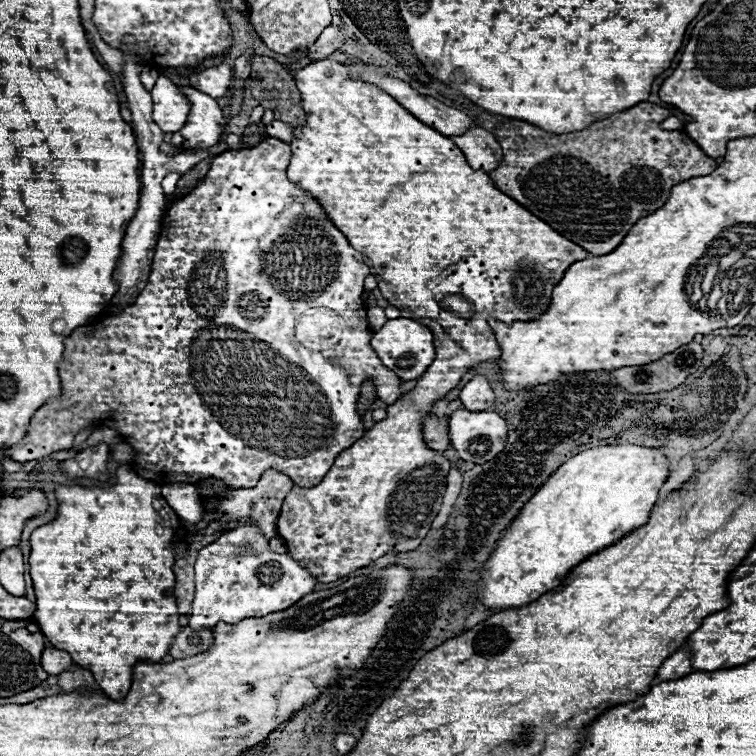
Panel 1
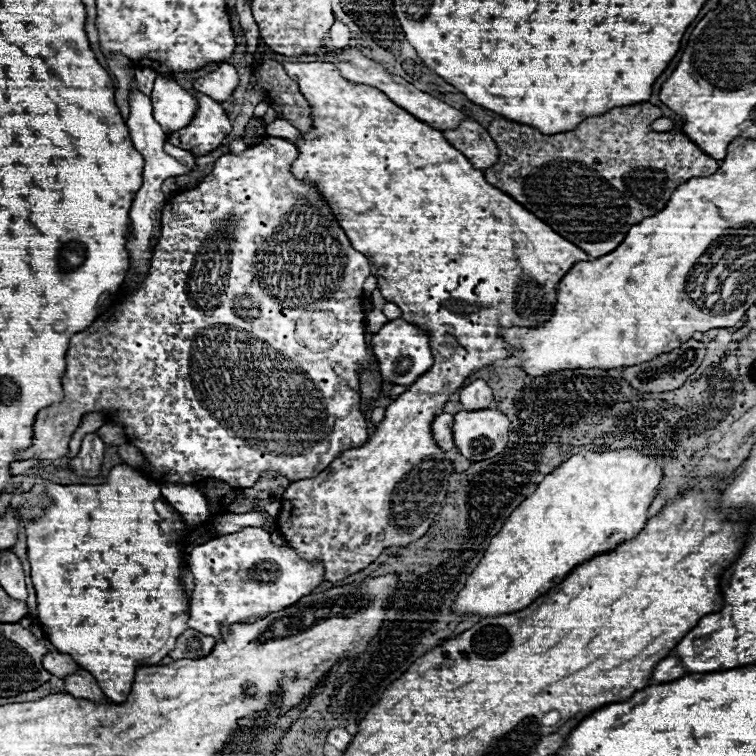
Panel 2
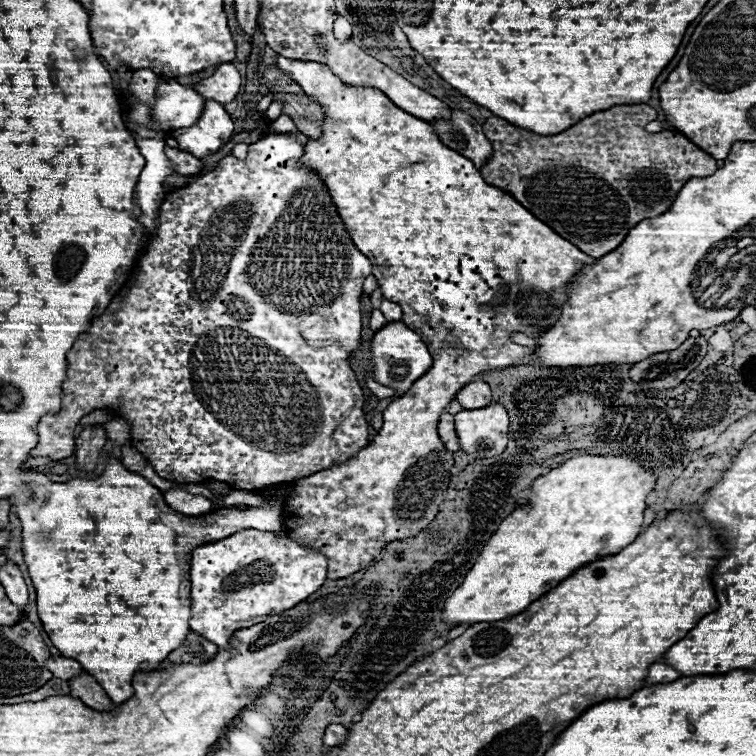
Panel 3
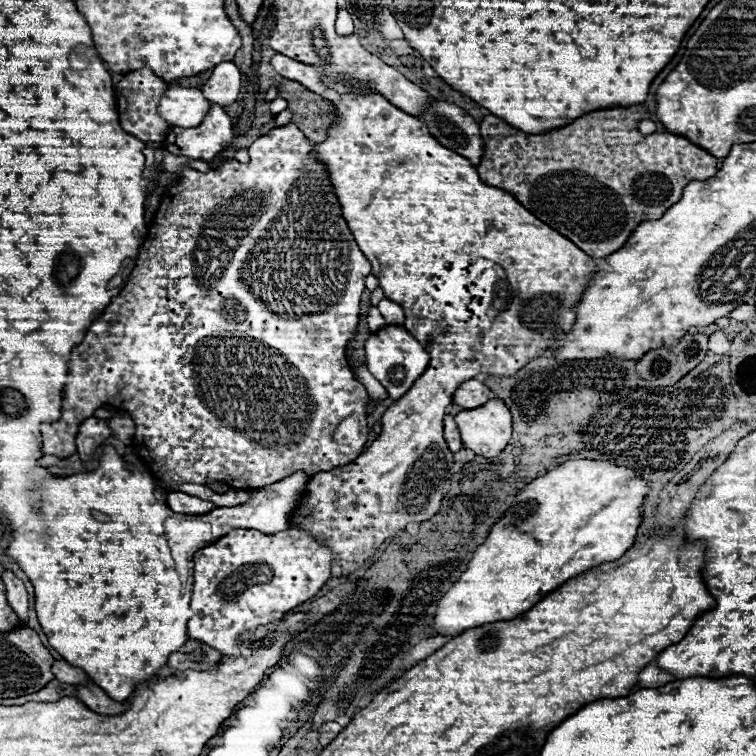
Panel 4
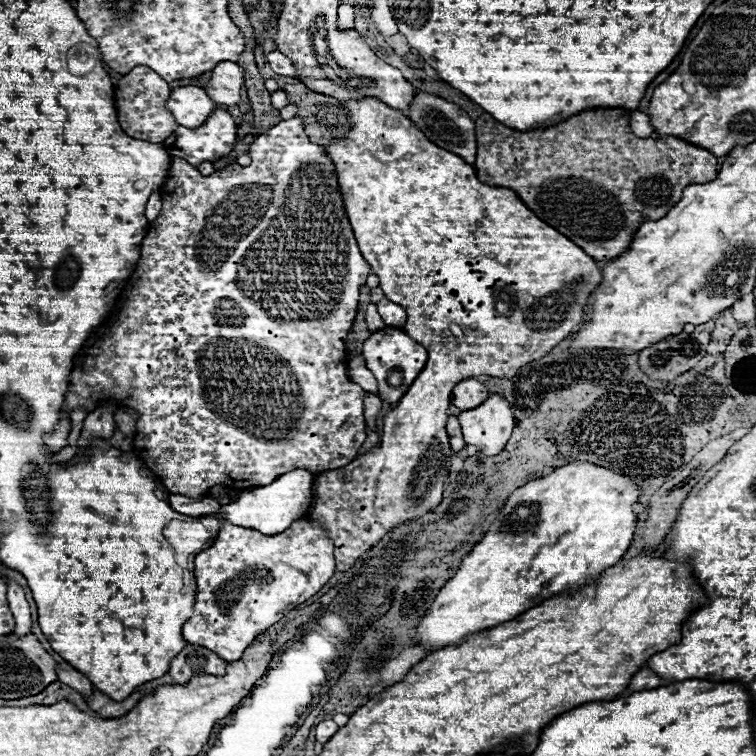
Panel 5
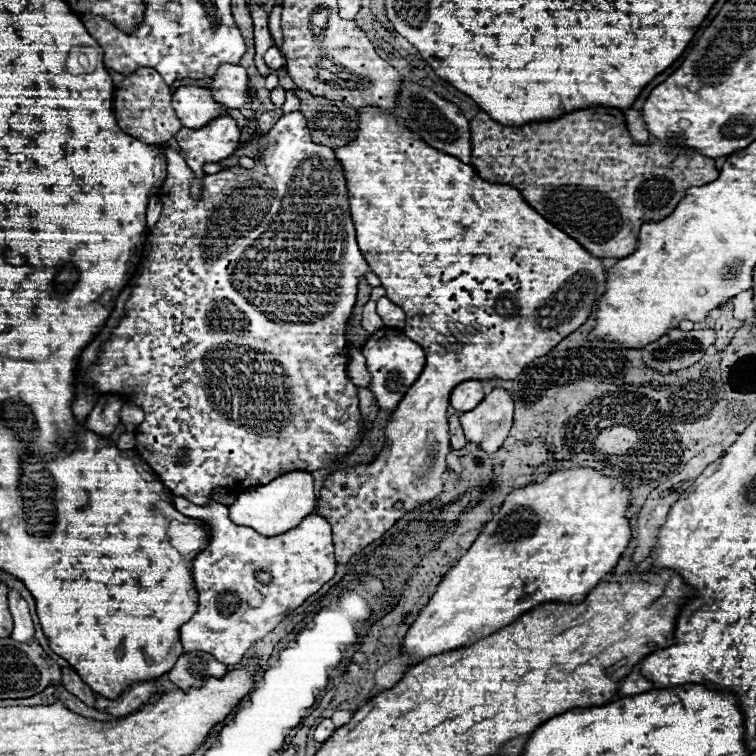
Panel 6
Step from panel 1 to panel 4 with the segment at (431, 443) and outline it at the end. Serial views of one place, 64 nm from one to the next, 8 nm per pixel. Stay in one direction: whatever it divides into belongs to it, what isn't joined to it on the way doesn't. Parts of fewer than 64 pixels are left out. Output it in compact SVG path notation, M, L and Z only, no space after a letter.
M450 414L444 416L444 438L448 442L448 448L452 452L458 452L462 450L462 442L460 442L460 432L458 432L458 426L454 422L454 418Z

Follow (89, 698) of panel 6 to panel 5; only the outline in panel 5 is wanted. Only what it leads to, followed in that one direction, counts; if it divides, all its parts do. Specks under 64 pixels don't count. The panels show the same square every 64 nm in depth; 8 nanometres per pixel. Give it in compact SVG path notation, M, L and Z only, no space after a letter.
M66 662L58 664L58 666L56 666L56 674L58 674L58 680L60 680L62 684L78 690L82 696L90 694L90 690L92 690L90 680L88 680L84 674L80 674L76 668L72 668L70 664L66 664Z

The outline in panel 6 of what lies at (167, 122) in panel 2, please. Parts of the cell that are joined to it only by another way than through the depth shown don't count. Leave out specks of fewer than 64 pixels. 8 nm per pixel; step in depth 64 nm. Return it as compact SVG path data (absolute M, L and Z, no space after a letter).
M182 86L174 92L172 96L172 108L186 128L202 128L216 116L224 114L226 108L214 98L210 98L208 88L198 88L198 86Z

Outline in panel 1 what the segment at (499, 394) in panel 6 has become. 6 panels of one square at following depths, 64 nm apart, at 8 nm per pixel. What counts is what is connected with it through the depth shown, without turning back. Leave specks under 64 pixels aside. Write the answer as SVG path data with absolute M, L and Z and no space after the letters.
M464 408L450 416L450 440L462 460L490 462L506 446L508 426L496 412L468 412Z

